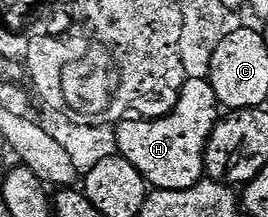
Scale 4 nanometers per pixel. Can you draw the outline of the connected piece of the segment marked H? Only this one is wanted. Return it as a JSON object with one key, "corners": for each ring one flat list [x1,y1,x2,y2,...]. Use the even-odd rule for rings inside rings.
{"corners":[[190,76,181,89,181,98,172,113,156,119,126,119,116,126,119,153,139,170,154,190,190,189,200,185,207,173,206,150,209,147,209,137,219,120,217,109,219,110,219,102,213,84,205,77]]}

